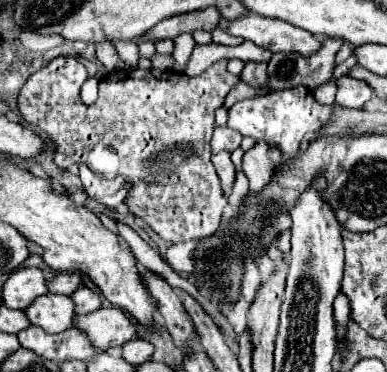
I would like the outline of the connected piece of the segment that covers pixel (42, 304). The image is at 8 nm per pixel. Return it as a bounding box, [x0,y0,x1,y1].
[25,294,73,334]

